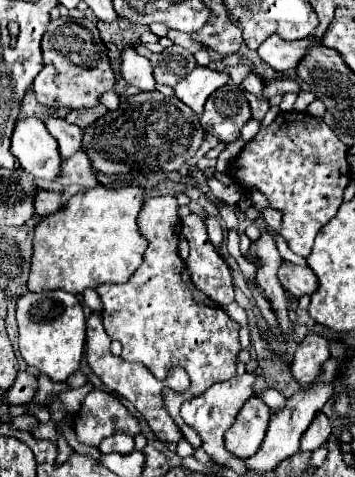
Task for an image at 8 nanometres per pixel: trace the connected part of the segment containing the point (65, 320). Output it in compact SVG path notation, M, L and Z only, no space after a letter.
M65 291L25 293L17 299L19 353L27 365L37 367L51 381L67 381L79 371L85 351L85 315L75 295Z

